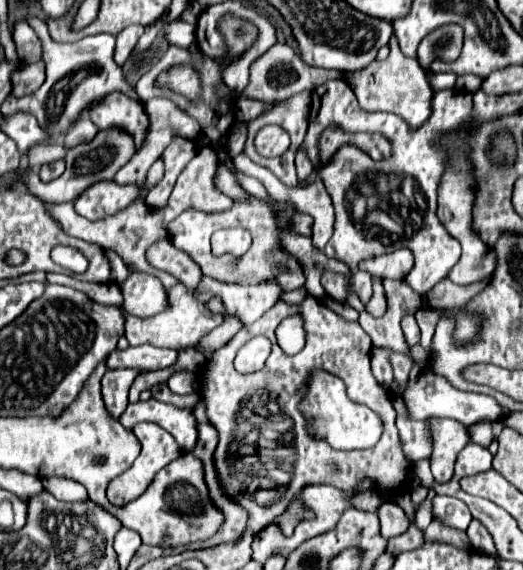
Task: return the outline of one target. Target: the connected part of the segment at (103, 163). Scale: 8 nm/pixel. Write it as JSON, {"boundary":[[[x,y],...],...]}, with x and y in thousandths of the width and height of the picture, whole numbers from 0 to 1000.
{"boundary":[[[199,226],[180,240],[180,247],[145,254],[141,261],[122,261],[119,247],[111,247],[107,254],[96,254],[96,251],[65,254],[65,261],[57,261],[57,268],[46,272],[54,279],[54,286],[88,286],[96,279],[119,279],[122,275],[126,279],[126,300],[111,314],[96,318],[80,328],[61,328],[54,335],[88,356],[141,353],[149,346],[149,339],[157,339],[157,332],[168,332],[172,325],[180,325],[180,318],[199,318],[199,314],[214,318],[222,300],[233,289],[241,289],[252,272],[256,272],[256,247],[241,230],[229,230],[229,226]]]}

